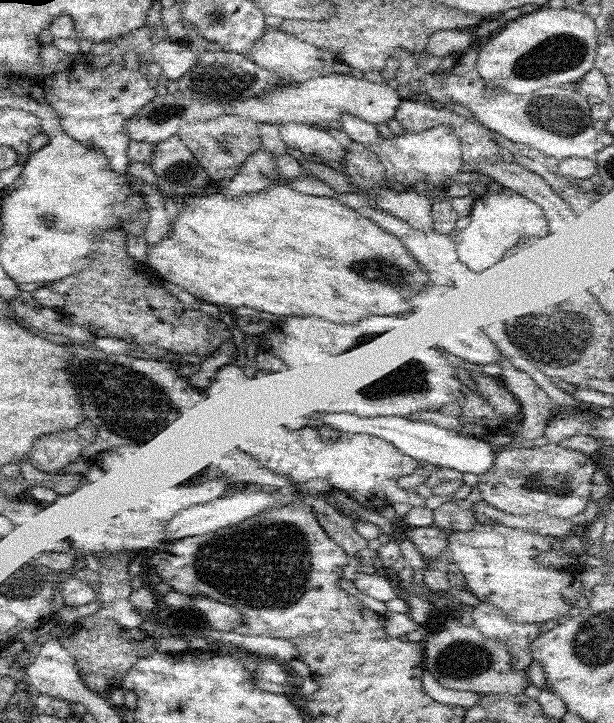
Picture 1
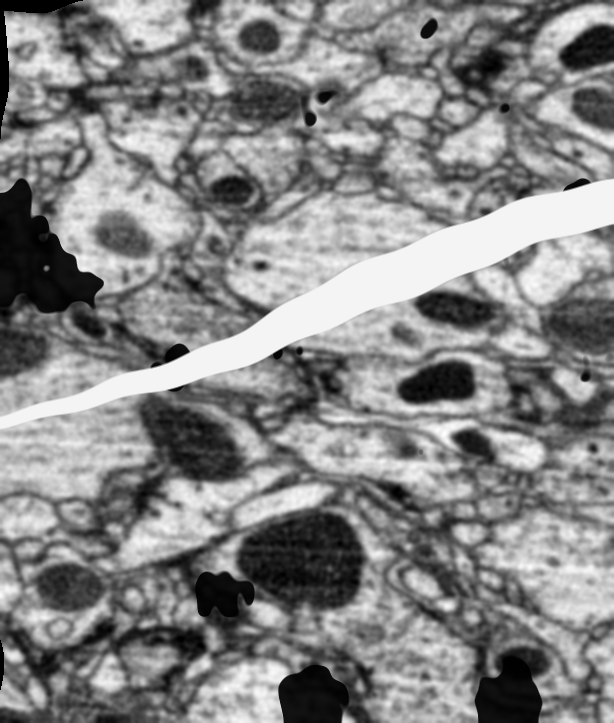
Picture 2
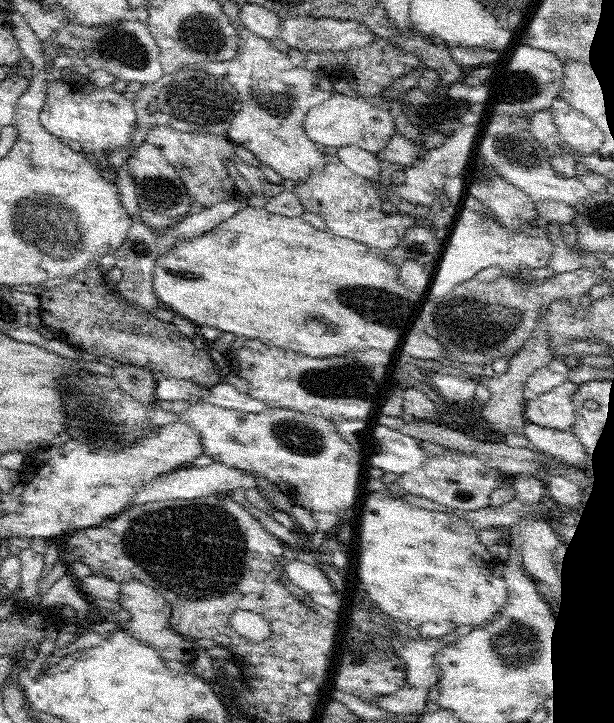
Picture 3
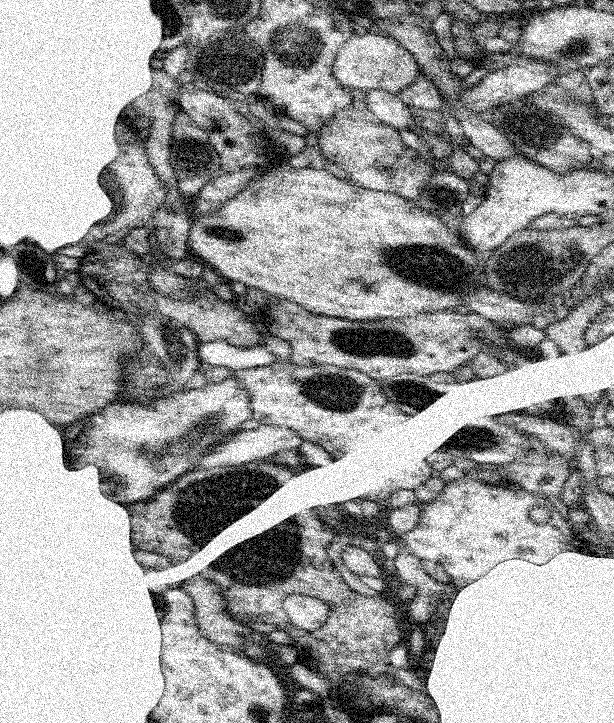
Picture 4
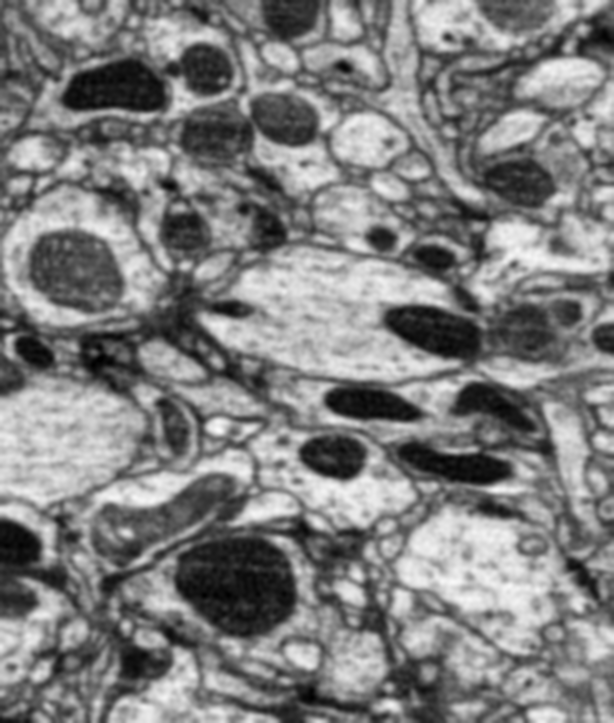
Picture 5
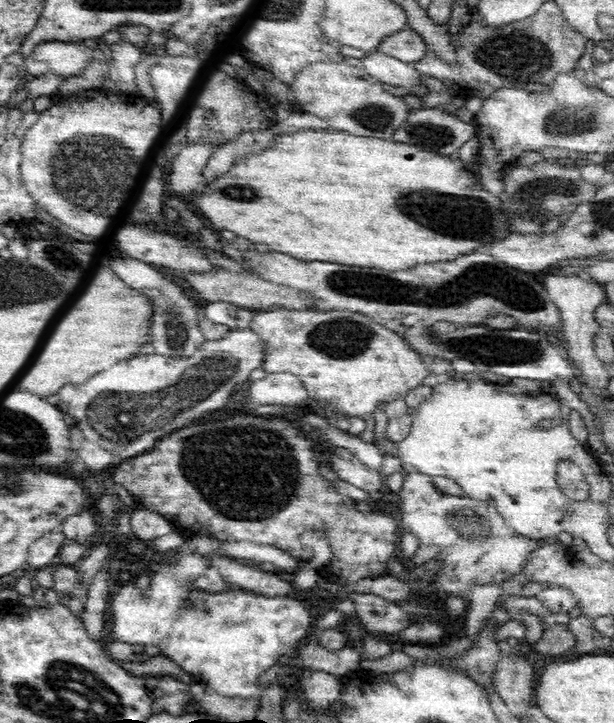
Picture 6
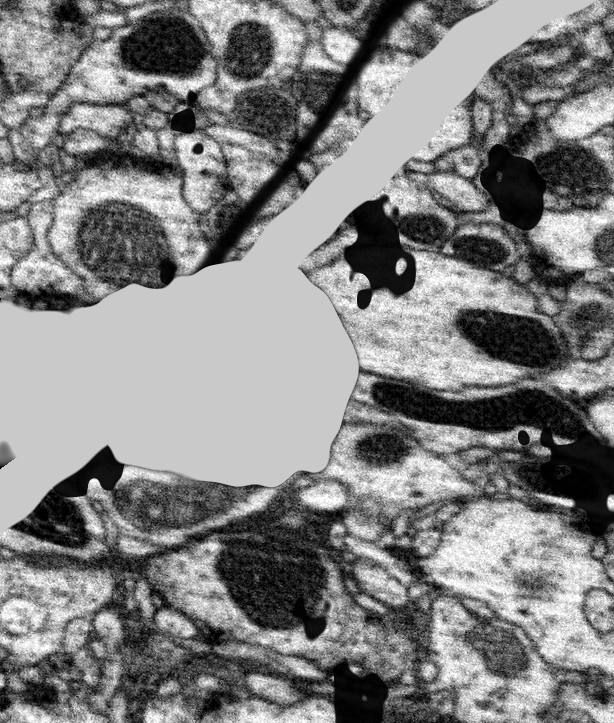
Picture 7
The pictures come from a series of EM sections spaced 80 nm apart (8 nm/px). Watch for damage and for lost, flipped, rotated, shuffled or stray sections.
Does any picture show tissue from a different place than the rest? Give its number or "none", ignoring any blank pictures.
none

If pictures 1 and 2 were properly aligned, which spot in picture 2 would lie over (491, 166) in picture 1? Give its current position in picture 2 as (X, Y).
(539, 162)

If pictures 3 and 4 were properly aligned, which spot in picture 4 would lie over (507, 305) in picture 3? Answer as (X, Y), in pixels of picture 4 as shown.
(563, 251)

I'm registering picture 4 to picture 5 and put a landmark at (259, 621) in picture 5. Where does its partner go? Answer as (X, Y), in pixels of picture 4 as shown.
(261, 576)

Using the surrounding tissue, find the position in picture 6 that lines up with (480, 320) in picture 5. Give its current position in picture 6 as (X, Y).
(480, 200)

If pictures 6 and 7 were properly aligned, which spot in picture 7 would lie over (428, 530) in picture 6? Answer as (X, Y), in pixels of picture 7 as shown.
(455, 652)

